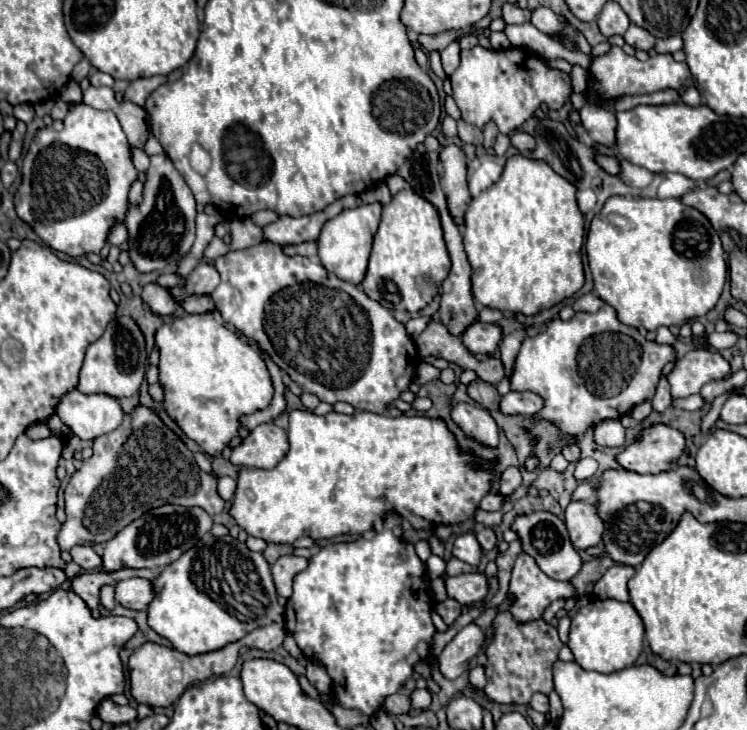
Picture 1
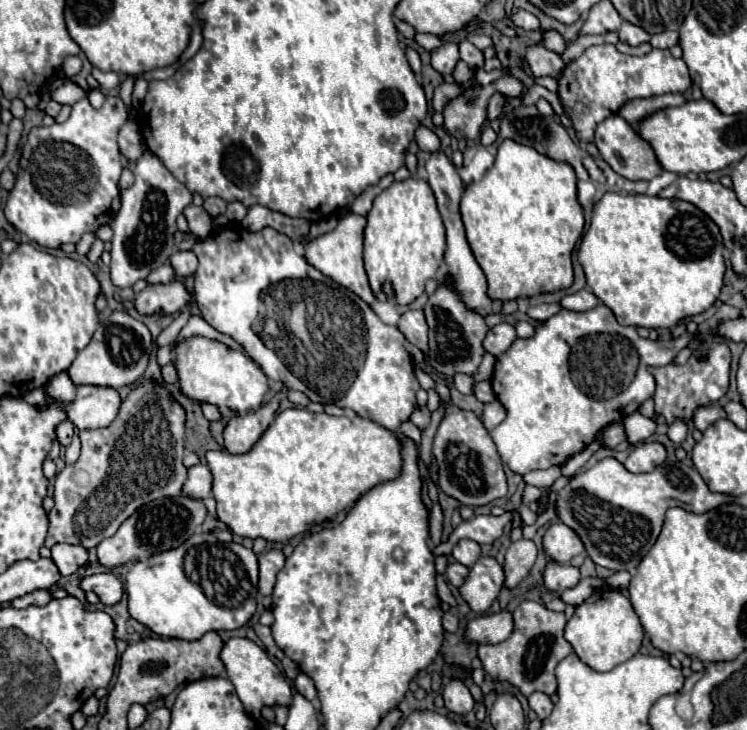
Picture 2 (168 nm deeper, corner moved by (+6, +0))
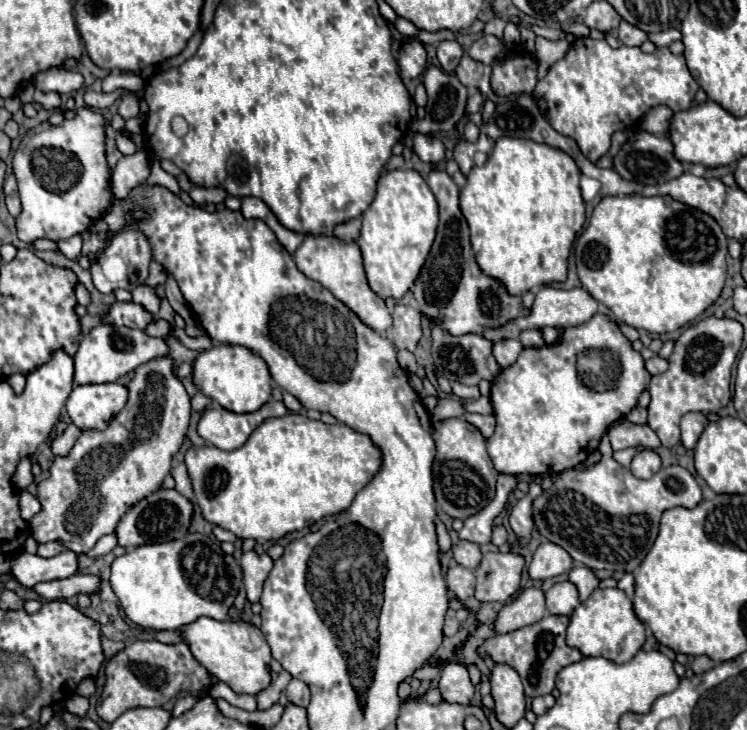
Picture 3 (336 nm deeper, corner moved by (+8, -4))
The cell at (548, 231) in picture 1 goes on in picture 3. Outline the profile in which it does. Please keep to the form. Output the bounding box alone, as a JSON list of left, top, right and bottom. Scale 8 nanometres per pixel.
[460,136,586,296]

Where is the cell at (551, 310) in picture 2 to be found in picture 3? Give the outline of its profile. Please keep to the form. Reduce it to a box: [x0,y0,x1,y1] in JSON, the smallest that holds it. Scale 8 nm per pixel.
[518,330,544,348]

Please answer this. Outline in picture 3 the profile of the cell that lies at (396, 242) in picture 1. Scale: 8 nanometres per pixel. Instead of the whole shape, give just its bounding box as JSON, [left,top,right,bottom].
[358,170,438,298]

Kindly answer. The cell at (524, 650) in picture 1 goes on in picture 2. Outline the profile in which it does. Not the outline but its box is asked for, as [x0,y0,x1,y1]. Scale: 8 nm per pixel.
[478,600,572,696]

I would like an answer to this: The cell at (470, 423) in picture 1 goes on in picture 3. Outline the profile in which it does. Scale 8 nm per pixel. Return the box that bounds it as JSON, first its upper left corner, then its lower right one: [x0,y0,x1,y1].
[434,418,498,520]

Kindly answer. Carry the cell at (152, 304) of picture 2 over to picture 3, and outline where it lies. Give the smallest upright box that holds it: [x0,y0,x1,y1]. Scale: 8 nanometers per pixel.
[102,302,154,328]

